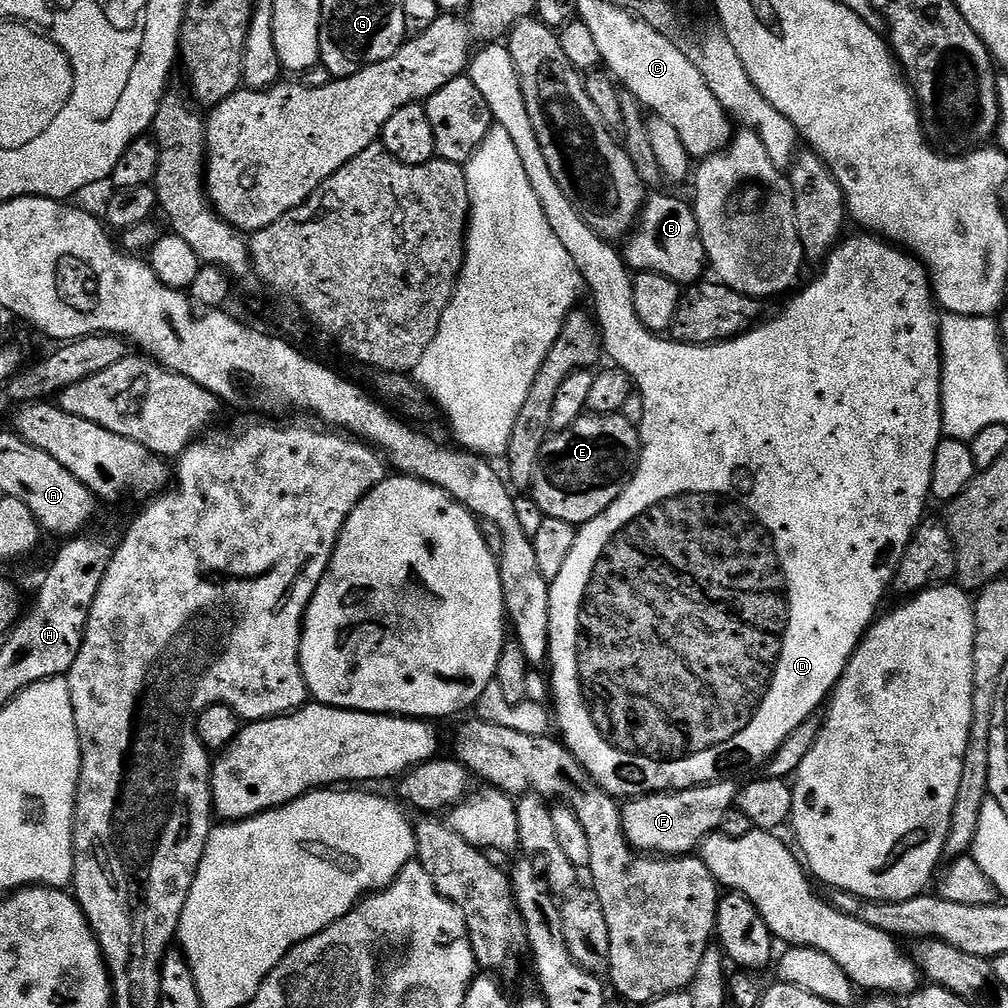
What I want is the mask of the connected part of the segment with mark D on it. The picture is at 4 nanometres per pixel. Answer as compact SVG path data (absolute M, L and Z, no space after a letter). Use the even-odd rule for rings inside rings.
M488 42L488 43L485 43L485 44L484 44L484 45L483 45L483 46L484 46L484 47L485 47L485 48L484 48L484 49L482 49L482 48L483 48L483 47L481 47L481 48L480 48L480 49L479 49L479 51L477 51L477 52L476 52L476 53L475 53L475 55L473 55L473 57L472 57L472 63L471 63L471 64L469 64L469 66L468 66L468 71L467 71L467 73L466 73L466 74L467 74L467 76L469 76L469 77L470 77L470 79L471 79L471 80L472 80L472 81L473 81L473 82L474 82L474 84L475 84L475 85L476 85L476 86L478 86L478 90L482 90L482 96L483 96L483 97L484 97L484 98L486 98L486 102L487 102L487 105L488 105L488 106L490 106L490 110L491 110L491 111L492 111L492 116L493 116L493 119L494 119L494 120L495 120L495 123L496 123L496 124L497 124L497 125L499 125L499 127L502 127L502 128L505 128L505 129L506 129L506 130L507 130L507 132L508 132L508 133L509 133L509 134L510 134L510 136L511 136L511 137L512 137L512 138L514 138L514 144L515 144L515 145L516 145L516 146L518 146L518 152L519 152L519 153L520 153L520 154L522 154L522 164L523 164L523 165L524 165L524 166L526 166L526 172L527 172L527 174L528 174L528 177L529 177L529 178L530 178L530 184L531 184L531 185L532 185L532 186L534 186L534 192L535 192L535 193L536 193L536 194L538 194L538 198L539 198L539 199L540 199L540 201L541 201L541 202L542 202L542 208L543 208L543 210L544 210L544 213L545 213L545 214L546 214L546 216L547 216L547 218L548 218L548 221L549 221L549 222L550 222L550 224L551 224L551 226L552 226L552 228L553 228L553 229L554 229L554 231L555 231L555 232L556 232L556 233L558 233L558 234L559 234L559 236L560 236L560 237L561 237L561 238L562 238L562 242L563 242L563 243L564 243L564 244L565 244L565 246L567 246L567 249L568 249L568 250L570 250L570 252L571 252L571 254L572 254L572 256L573 256L573 257L575 257L575 259L576 259L576 264L577 264L577 265L579 265L579 267L580 267L580 269L581 269L581 271L582 271L582 275L583 275L583 278L584 278L584 283L585 283L585 285L586 285L586 288L587 288L587 291L589 291L589 290L590 290L590 291L592 291L592 296L593 296L593 298L594 298L594 299L596 299L596 304L597 304L597 306L598 306L598 307L599 307L599 308L600 308L600 309L602 309L602 310L604 310L604 320L603 320L603 316L602 316L602 335L603 335L603 338L604 338L604 346L605 346L605 349L606 349L606 352L607 352L607 355L608 355L608 356L609 356L609 357L610 357L610 356L611 356L611 355L612 355L612 356L613 356L613 358L614 358L614 359L616 359L616 360L613 360L613 361L615 361L615 363L616 363L616 364L617 364L617 365L619 365L619 367L622 367L622 368L624 368L624 369L626 369L626 371L627 371L627 372L629 372L629 373L630 373L630 374L631 374L631 376L632 376L632 378L633 378L633 381L634 381L634 384L635 384L635 387L636 387L636 388L637 388L637 389L638 389L638 395L639 395L639 397L640 397L640 399L641 399L641 400L643 400L643 402L644 402L644 418L643 418L643 420L641 420L641 421L639 421L639 424L638 424L638 427L639 427L639 430L640 430L640 443L641 443L641 445L642 445L642 447L641 447L641 449L640 449L640 464L639 464L639 466L638 466L638 467L637 467L637 468L636 468L636 476L635 476L635 477L634 477L634 479L632 479L632 481L630 481L630 482L629 482L629 483L628 483L628 485L627 485L627 486L626 486L626 490L625 490L625 491L624 491L624 492L623 492L623 493L622 493L622 494L621 494L621 495L620 495L620 497L618 497L618 498L617 498L617 500L616 500L616 501L615 501L615 502L614 502L614 503L612 503L612 504L611 504L611 505L610 505L610 506L609 506L609 508L608 508L608 509L606 509L606 511L605 511L605 512L603 512L603 513L602 513L602 514L598 514L598 518L594 518L594 519L593 519L593 520L592 520L592 521L591 521L591 522L590 522L590 523L588 523L588 524L585 524L585 525L583 525L583 527L581 527L581 528L580 528L580 529L579 529L579 531L577 531L577 533L576 533L576 542L575 542L575 544L574 544L574 550L572 550L572 551L571 551L571 552L570 552L570 558L568 558L568 559L567 559L567 560L566 560L566 566L564 566L564 567L563 567L563 568L562 568L562 574L558 574L558 578L557 578L557 579L556 579L556 580L553 580L553 581L551 581L551 584L550 584L550 587L551 587L551 626L552 626L552 639L551 639L551 641L550 641L550 650L551 650L551 653L552 653L552 663L553 663L553 662L554 662L554 664L553 664L553 666L552 666L552 696L553 696L553 698L554 698L554 699L556 699L556 712L555 712L555 708L554 708L554 716L555 716L555 719L556 719L556 720L557 720L557 721L558 721L558 728L559 728L559 724L560 724L560 728L561 728L561 730L562 730L562 731L564 731L564 733L562 733L562 739L563 739L563 741L564 741L564 743L565 743L565 744L567 744L567 746L568 746L568 749L569 749L569 750L570 750L570 751L571 751L571 752L572 752L572 753L574 753L574 754L575 754L575 756L576 756L576 759L577 759L577 760L579 760L579 761L580 761L580 763L581 763L581 764L583 764L583 766L584 766L584 768L585 768L585 769L586 769L586 771L588 771L588 772L589 772L589 773L591 773L591 775L592 775L592 779L593 779L593 780L595 780L595 781L596 781L596 783L597 783L597 784L599 784L599 785L600 785L600 787L601 787L601 789L604 789L604 790L605 790L605 791L606 791L606 792L608 792L608 794L609 794L609 795L610 795L610 796L612 796L612 797L614 797L614 798L621 798L621 797L620 797L620 796L624 796L624 797L623 797L623 798L635 798L635 797L638 797L638 796L647 796L647 795L648 795L648 793L650 793L650 792L671 792L671 791L673 791L673 790L679 790L679 789L682 789L682 788L697 788L697 786L699 786L699 785L700 785L700 784L713 784L713 782L714 782L714 781L715 781L715 780L719 780L719 779L721 779L721 778L724 778L724 777L727 777L727 776L728 776L728 775L729 775L729 774L732 774L732 771L734 771L734 770L735 770L735 768L756 768L756 767L758 767L758 766L759 766L759 764L760 764L760 767L761 767L761 766L764 766L764 765L767 765L767 763L768 763L768 761L769 761L769 760L771 760L771 759L772 759L772 755L773 755L773 754L775 754L775 753L776 753L776 752L777 752L777 751L778 751L778 750L779 750L779 748L780 748L780 747L781 747L781 746L782 746L782 744L783 744L783 743L784 743L784 742L786 742L786 738L790 738L790 737L791 737L791 736L792 736L792 735L793 735L793 734L794 734L794 730L798 730L798 726L802 726L802 722L806 722L806 718L810 718L810 717L811 717L811 716L814 716L814 715L817 715L817 712L818 712L818 709L819 709L819 708L816 708L816 707L818 707L818 706L819 706L819 704L820 704L820 703L822 703L822 704L821 704L821 705L823 705L823 704L824 704L824 703L825 703L825 701L827 701L827 700L828 700L828 699L829 699L829 696L830 696L830 693L831 693L831 692L832 692L832 691L833 691L833 689L835 689L835 686L836 686L836 684L837 684L837 683L838 683L838 681L840 681L840 676L841 676L841 675L842 675L842 674L843 674L843 673L844 673L844 671L845 671L845 670L846 670L846 666L847 666L847 665L848 665L848 661L849 661L849 660L851 660L851 659L852 659L852 656L853 656L853 655L854 655L854 653L855 653L855 652L856 652L856 647L858 647L858 645L859 645L859 644L860 644L860 642L861 642L861 640L863 640L863 638L864 638L864 634L865 634L865 632L867 632L867 631L868 631L868 629L869 629L869 628L871 628L871 627L872 627L872 625L873 625L873 623L874 623L874 621L875 621L875 620L876 620L876 619L877 619L877 616L878 616L878 611L877 611L877 612L876 612L876 607L878 607L878 606L879 606L879 604L880 604L880 603L882 603L882 602L883 602L883 600L884 600L884 591L886 591L886 590L887 590L887 588L889 588L889 589L891 589L891 588L892 588L892 587L893 587L893 584L894 584L894 581L895 581L895 579L896 579L896 571L897 571L897 570L898 570L898 566L899 566L899 565L900 565L900 563L901 563L901 562L902 562L902 558L903 558L903 557L904 557L904 555L905 555L905 554L906 554L906 546L907 546L907 545L908 545L908 543L909 543L909 542L911 542L911 540L912 540L912 535L913 535L913 534L914 534L914 533L915 533L915 532L916 532L916 530L917 530L917 528L919 528L919 526L920 526L920 522L921 522L921 520L923 520L923 519L925 519L925 516L926 516L926 512L924 512L924 507L926 507L926 506L927 506L927 504L928 504L928 500L929 500L929 501L930 501L930 497L931 497L931 496L932 496L932 475L933 475L933 474L934 474L934 458L935 458L935 457L936 457L936 451L937 451L937 450L938 450L938 446L939 446L939 445L940 445L940 441L941 441L941 439L942 439L942 437L943 437L943 436L944 436L944 403L943 403L943 401L942 401L942 400L941 400L941 396L942 396L942 395L943 395L943 392L942 392L942 386L941 386L941 384L940 384L940 383L941 383L941 381L942 381L942 351L941 351L941 348L940 348L940 331L941 331L941 321L942 321L942 316L941 316L941 313L940 313L940 312L939 312L939 311L938 311L938 300L937 300L937 297L936 297L936 296L935 296L935 295L934 295L934 284L933 284L933 281L932 281L932 280L931 280L931 279L930 279L930 272L929 272L929 270L928 270L928 268L926 268L926 267L925 267L925 265L924 265L924 264L923 264L923 263L921 263L921 261L920 261L920 260L919 260L919 259L917 259L917 257L916 257L916 256L914 256L914 255L913 255L913 254L912 254L912 252L910 252L910 251L908 251L908 250L905 250L905 249L904 249L904 248L903 248L903 247L900 247L900 246L897 246L897 245L896 245L896 244L895 244L895 243L892 243L892 242L889 242L889 241L888 241L888 240L887 240L887 239L884 239L884 238L881 238L881 237L880 237L880 236L879 236L879 235L876 235L876 234L864 234L864 235L868 235L868 236L852 236L852 237L850 237L850 236L851 236L851 235L849 235L849 236L848 236L848 237L847 237L847 239L845 239L845 240L844 240L844 241L843 241L843 243L841 243L841 244L840 244L840 245L839 245L839 246L838 246L838 247L836 247L836 248L834 248L834 249L833 249L833 252L832 252L832 253L831 253L831 255L829 255L829 256L828 256L828 257L827 257L827 258L826 258L826 259L825 259L825 260L824 260L824 261L823 261L823 264L822 264L822 267L824 267L824 269L822 269L822 270L821 270L821 272L820 272L820 277L818 277L818 278L817 278L817 280L812 280L812 281L810 281L810 282L809 282L809 284L808 284L808 285L806 285L806 286L805 286L805 288L804 288L804 289L802 289L802 288L803 288L803 287L801 287L801 288L800 288L800 289L799 289L799 291L797 291L797 292L796 292L796 293L795 293L795 295L793 295L793 296L792 296L792 297L791 297L791 299L792 299L792 298L793 298L793 300L792 300L792 301L790 301L790 302L789 302L789 304L788 304L788 305L786 305L786 306L785 306L785 308L784 308L784 309L782 309L782 310L781 310L781 312L780 312L780 313L778 313L778 314L777 314L777 316L776 316L776 317L774 317L774 318L773 318L773 320L771 320L771 318L768 318L768 319L765 319L765 320L764 320L764 321L763 321L763 322L761 322L761 323L759 323L759 324L757 324L757 325L756 325L756 327L754 327L754 328L749 328L749 329L748 329L748 331L747 331L747 332L743 332L743 334L742 334L742 335L741 335L741 336L734 336L734 337L732 337L732 339L730 339L730 340L721 340L721 341L719 341L719 342L717 342L717 343L715 343L715 344L678 344L678 343L676 343L676 341L675 341L675 340L673 340L673 339L671 339L671 338L668 338L668 339L665 339L665 337L664 337L664 336L663 336L663 335L660 335L660 334L656 334L656 335L654 335L654 333L653 333L653 331L652 331L652 329L650 329L650 328L646 328L646 327L641 327L641 328L640 328L640 329L639 329L639 331L640 331L640 336L641 336L641 340L640 340L640 344L641 344L641 346L642 346L642 347L644 347L644 348L636 348L636 336L635 336L635 334L634 334L634 333L632 333L632 332L616 332L616 324L634 324L634 326L636 326L636 325L639 325L639 324L640 324L640 315L639 315L639 314L638 314L638 310L637 310L637 309L636 309L636 306L635 306L635 296L634 296L634 286L635 286L635 285L636 285L636 281L635 281L635 279L634 279L634 273L633 273L633 271L632 271L632 269L631 269L631 268L629 268L629 267L628 267L628 264L627 264L627 262L625 262L625 260L624 260L624 254L623 254L623 251L621 251L621 249L620 249L620 248L619 248L619 247L617 247L617 248L615 248L615 246L614 246L614 245L612 245L612 244L615 244L615 243L613 243L613 241L612 241L612 240L611 240L611 239L608 239L608 238L605 238L605 237L603 237L603 236L601 236L601 235L600 235L600 233L599 233L599 232L596 232L596 231L595 231L595 229L593 229L593 228L592 228L592 227L591 227L591 225L589 225L589 224L588 224L588 217L587 217L587 216L585 216L585 215L584 215L584 213L583 213L583 211L582 211L582 209L581 209L581 207L580 207L580 205L579 205L579 204L577 204L577 203L576 203L576 201L575 201L575 199L574 199L574 196L573 196L573 193L572 193L572 192L571 192L571 191L569 191L569 189L568 189L568 188L567 188L567 187L566 187L566 184L565 184L565 181L564 181L564 180L563 180L563 179L561 179L561 177L560 177L560 176L559 176L559 175L558 175L558 172L557 172L557 169L554 169L554 168L552 168L552 167L551 167L551 166L550 166L550 162L549 162L549 161L548 161L548 159L547 159L547 158L546 158L546 150L542 150L542 142L541 142L541 141L540 141L540 138L539 138L539 136L538 136L538 130L537 130L537 129L536 129L536 122L535 122L535 119L534 119L534 112L533 112L533 109L532 109L532 108L531 108L531 107L530 107L530 100L529 100L529 97L527 97L527 96L525 96L525 95L524 95L524 81L523 81L523 80L521 80L521 78L520 78L520 71L519 71L519 69L517 69L517 68L516 68L516 63L515 63L515 62L514 62L514 58L513 58L513 57L512 57L512 55L511 55L511 54L510 54L510 50L509 50L509 49L508 49L508 48L507 48L507 46L505 46L505 45L504 45L504 44L503 44L503 43L500 43L500 42Z

